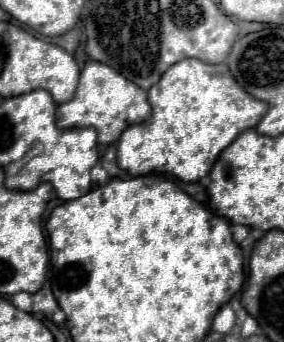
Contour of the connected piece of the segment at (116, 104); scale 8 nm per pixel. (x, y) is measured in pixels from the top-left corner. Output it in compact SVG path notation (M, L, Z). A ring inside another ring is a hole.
M89 60L81 72L77 92L73 100L57 106L57 126L59 128L95 128L99 132L99 144L117 142L121 132L133 122L149 122L151 106L147 102L147 92L133 86L127 78L121 78L111 66Z

